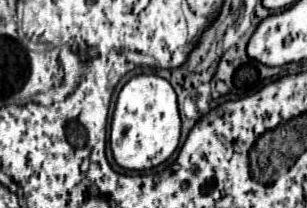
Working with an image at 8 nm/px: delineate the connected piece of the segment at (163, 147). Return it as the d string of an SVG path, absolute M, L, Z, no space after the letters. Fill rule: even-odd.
M136 75L120 91L112 125L110 149L116 163L130 171L148 171L164 163L180 143L180 113L172 85L160 75Z

